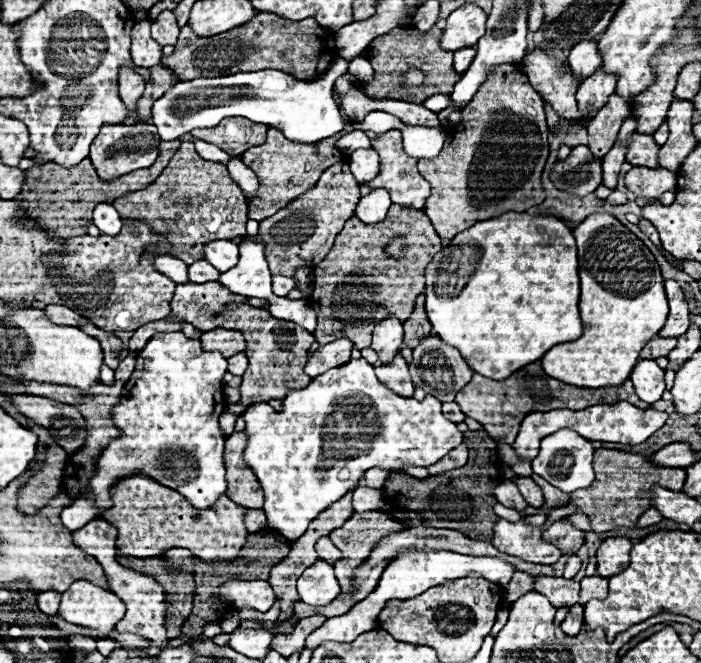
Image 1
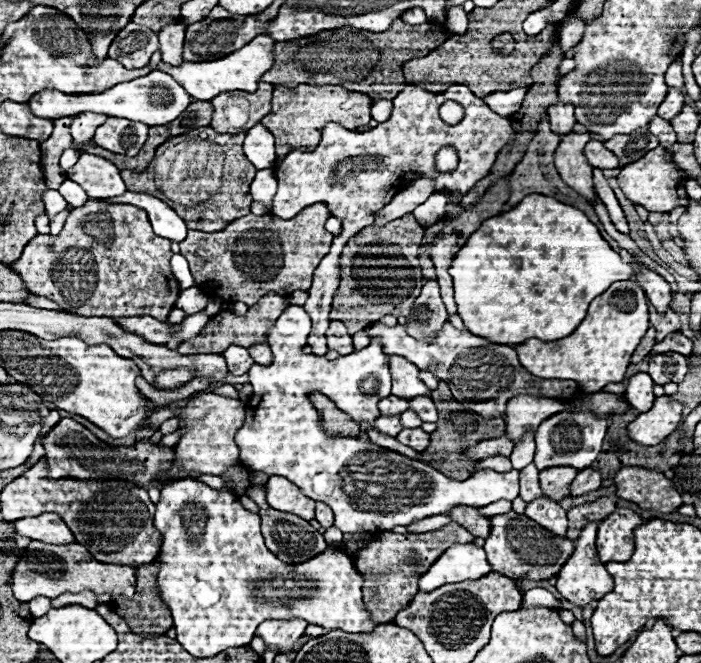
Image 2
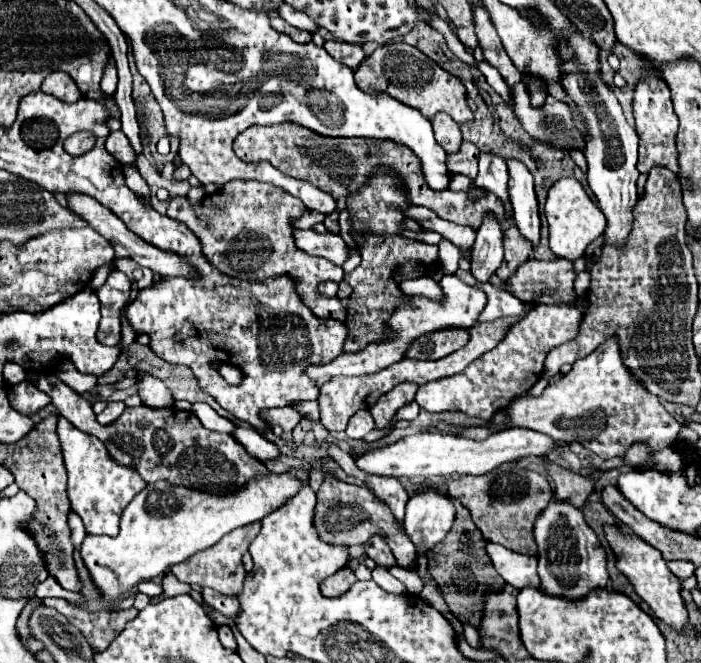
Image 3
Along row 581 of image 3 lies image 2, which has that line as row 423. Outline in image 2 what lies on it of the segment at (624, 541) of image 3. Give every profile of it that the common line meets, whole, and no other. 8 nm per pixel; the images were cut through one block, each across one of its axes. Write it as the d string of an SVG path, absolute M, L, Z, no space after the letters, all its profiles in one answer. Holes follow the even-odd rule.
M660 396L648 412L638 414L636 420L626 426L626 432L630 440L640 446L656 446L664 442L664 438L672 434L680 422L682 404L668 396Z

